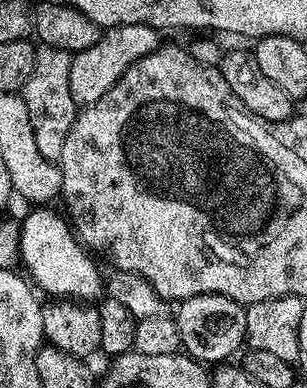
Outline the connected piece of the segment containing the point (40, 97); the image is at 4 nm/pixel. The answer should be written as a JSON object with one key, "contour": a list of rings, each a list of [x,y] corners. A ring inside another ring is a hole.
{"contour":[[[37,48],[35,70],[31,78],[21,87],[19,95],[25,100],[27,114],[31,118],[31,126],[35,130],[35,142],[39,146],[39,154],[43,158],[60,161],[63,142],[77,121],[79,105],[71,98],[71,62],[73,56],[58,48]]]}

